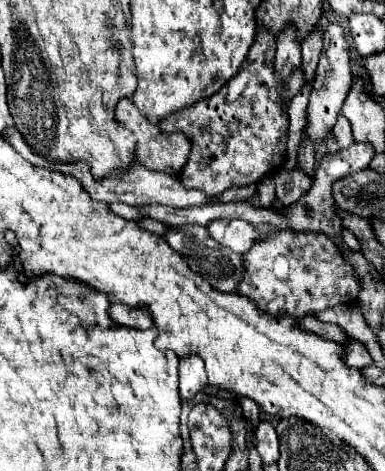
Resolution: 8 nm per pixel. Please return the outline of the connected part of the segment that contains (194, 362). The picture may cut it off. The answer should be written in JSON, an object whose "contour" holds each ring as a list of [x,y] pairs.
{"contour":[[[191,353],[189,357],[181,357],[179,361],[179,391],[183,399],[195,397],[199,391],[207,389],[209,381],[205,375],[203,359]]]}

